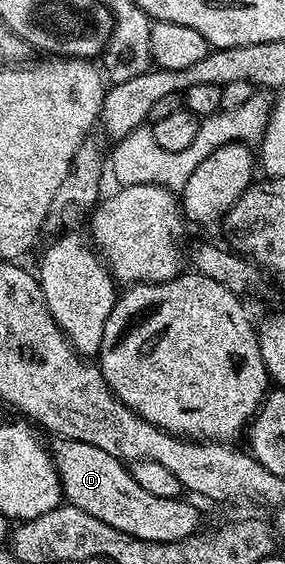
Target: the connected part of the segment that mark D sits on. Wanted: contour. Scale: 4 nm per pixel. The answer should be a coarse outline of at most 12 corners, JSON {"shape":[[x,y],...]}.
{"shape":[[59,437],[71,506],[142,541],[197,534],[184,497],[154,497],[125,460]]}

